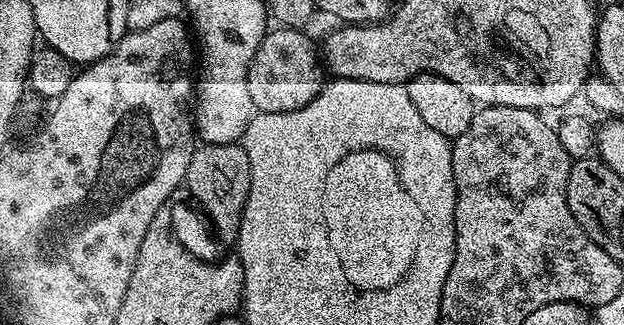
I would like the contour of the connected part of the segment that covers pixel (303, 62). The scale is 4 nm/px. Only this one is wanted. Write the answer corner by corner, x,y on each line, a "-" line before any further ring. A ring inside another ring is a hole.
298,28
274,29
262,37
248,68
248,96
252,96
254,109
260,114
297,110
311,102
324,85
324,63
316,42
314,46
306,32

